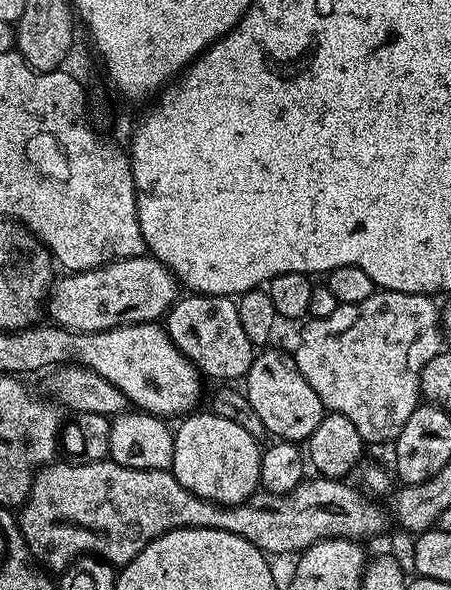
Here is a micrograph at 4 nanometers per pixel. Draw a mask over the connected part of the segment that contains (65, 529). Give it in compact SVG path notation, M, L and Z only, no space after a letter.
M72 460L54 461L52 464L38 470L37 477L33 480L33 486L29 489L29 499L25 501L25 505L19 510L19 525L21 535L27 544L30 555L34 559L37 558L42 562L40 565L46 571L64 572L68 566L77 558L92 556L101 559L102 562L108 562L114 568L120 568L127 565L131 560L135 560L135 556L139 552L143 552L143 548L147 548L149 542L154 542L159 536L163 536L172 530L186 530L187 528L211 528L212 530L222 530L223 532L231 532L235 536L243 536L243 540L247 540L251 544L255 544L255 548L259 548L266 556L274 556L273 554L293 554L300 555L301 551L309 546L321 542L324 538L352 538L354 540L366 540L365 538L373 538L376 534L381 534L385 530L385 514L381 511L380 501L374 500L368 493L362 492L356 485L348 486L350 483L345 480L335 478L323 478L320 476L310 477L303 480L291 492L286 494L267 494L258 492L249 499L248 502L240 502L234 506L220 506L211 500L203 500L199 496L195 496L191 492L187 492L187 488L183 488L179 484L179 480L175 480L175 476L168 470L140 470L139 468L129 468L119 465L112 460L103 462L74 462Z

